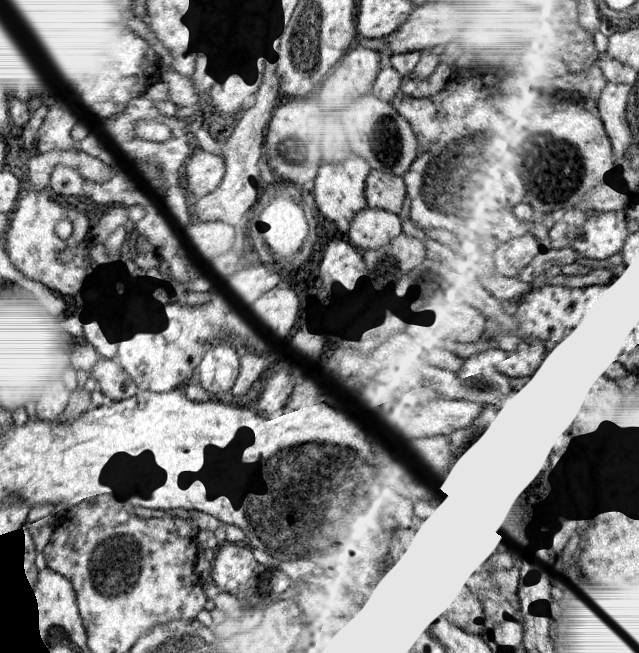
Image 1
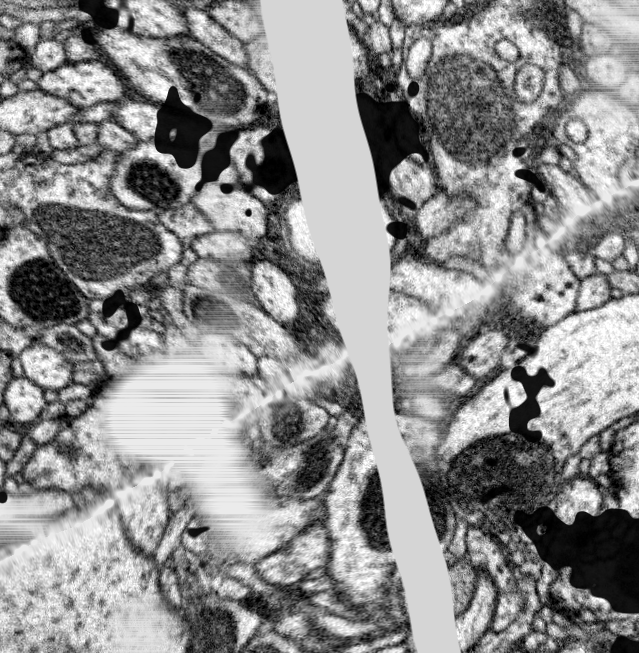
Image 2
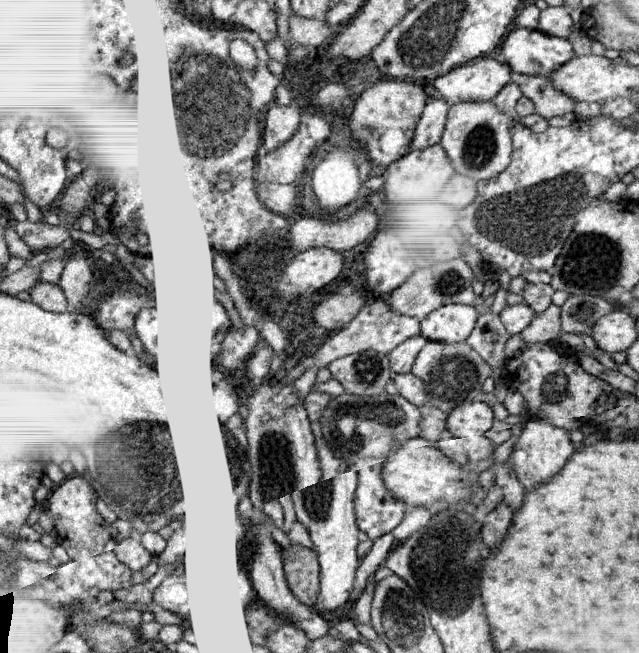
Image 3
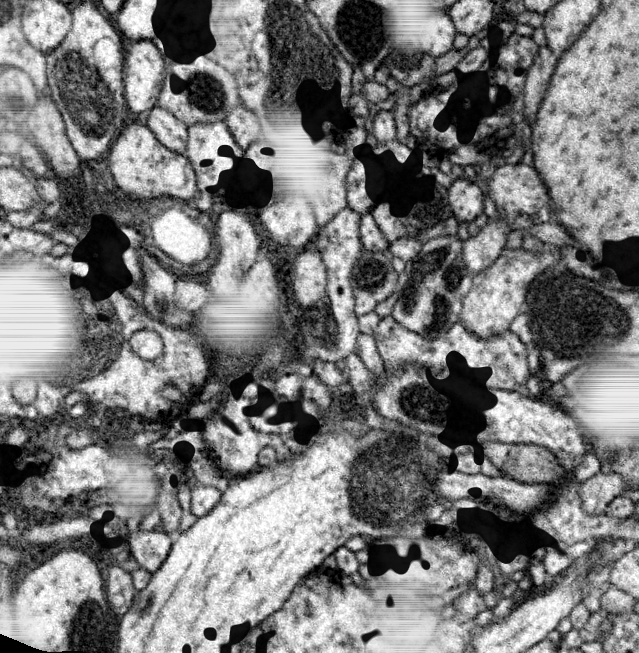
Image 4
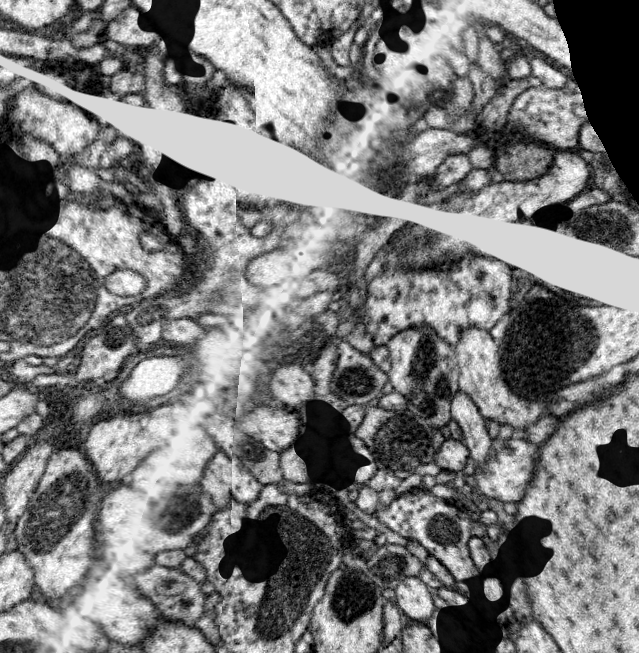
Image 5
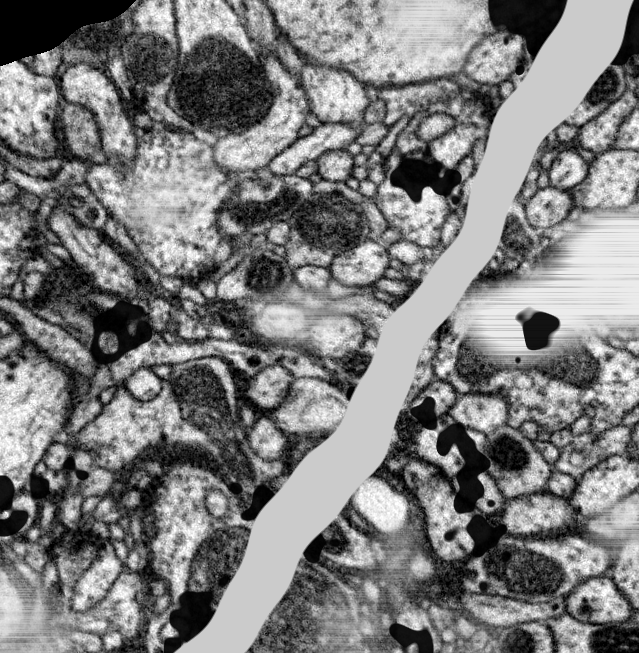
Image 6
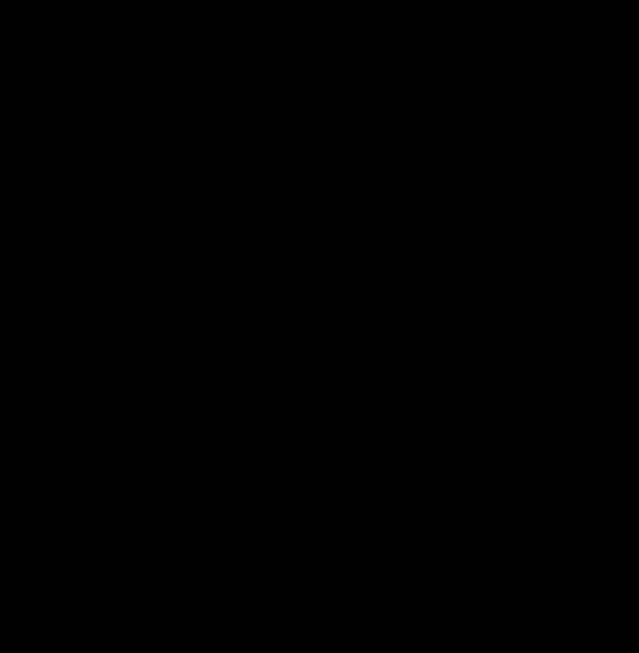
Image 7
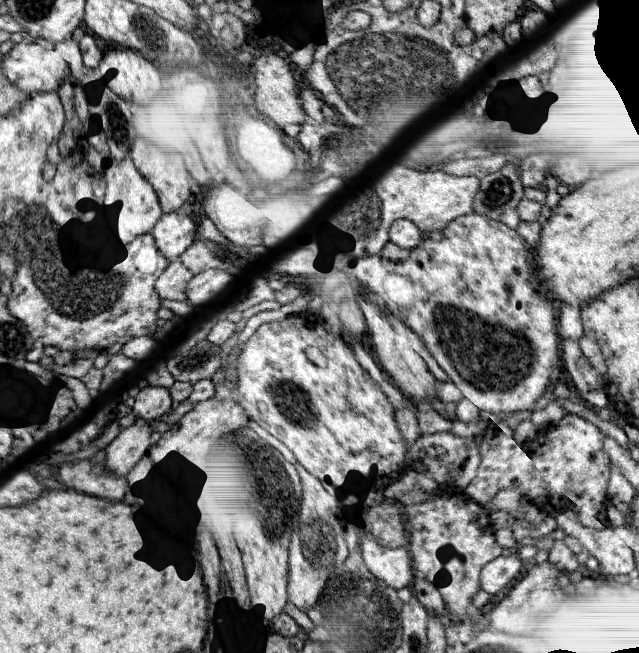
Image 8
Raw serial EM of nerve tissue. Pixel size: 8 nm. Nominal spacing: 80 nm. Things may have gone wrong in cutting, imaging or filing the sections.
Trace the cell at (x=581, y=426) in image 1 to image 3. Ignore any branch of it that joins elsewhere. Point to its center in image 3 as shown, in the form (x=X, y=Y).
(x=542, y=451)

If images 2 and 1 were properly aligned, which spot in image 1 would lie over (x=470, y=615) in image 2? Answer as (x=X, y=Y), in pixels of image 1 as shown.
(x=462, y=636)

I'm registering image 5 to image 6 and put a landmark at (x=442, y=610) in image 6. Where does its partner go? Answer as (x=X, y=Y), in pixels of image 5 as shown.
(x=36, y=432)

